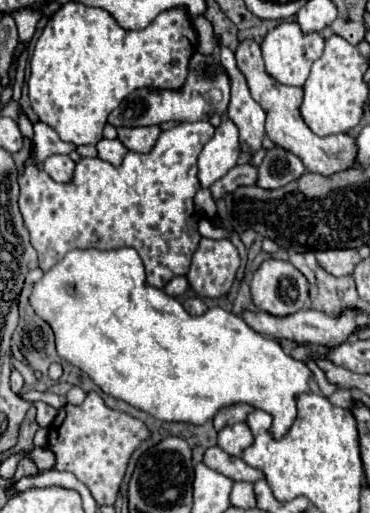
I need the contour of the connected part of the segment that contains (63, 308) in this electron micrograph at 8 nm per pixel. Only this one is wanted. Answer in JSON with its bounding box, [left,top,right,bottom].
[30,248,314,440]

